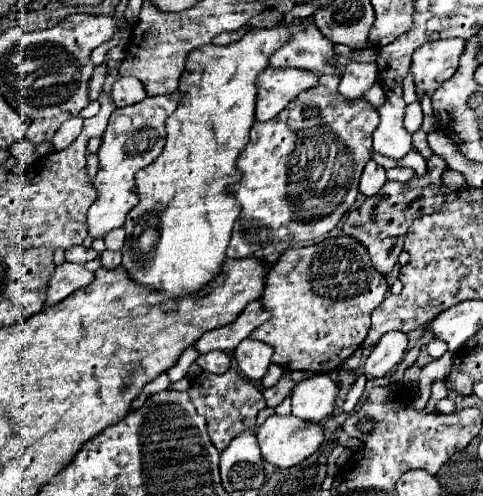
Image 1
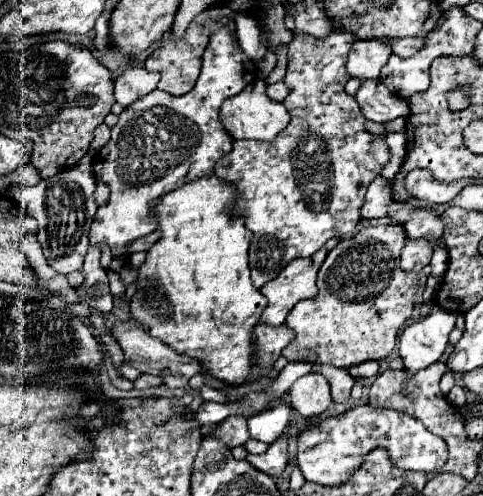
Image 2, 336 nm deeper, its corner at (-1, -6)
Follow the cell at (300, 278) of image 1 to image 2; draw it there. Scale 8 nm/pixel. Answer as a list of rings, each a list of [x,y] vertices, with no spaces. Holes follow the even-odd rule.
[[[399,224],[367,226],[359,234],[341,240],[325,258],[317,286],[319,294],[311,300],[301,300],[289,312],[285,324],[295,330],[295,340],[283,350],[283,356],[293,362],[333,364],[337,368],[349,368],[365,360],[383,360],[395,346],[395,340],[415,308],[415,294],[419,286],[419,274],[407,274],[401,270],[401,250],[405,246],[405,232]]]

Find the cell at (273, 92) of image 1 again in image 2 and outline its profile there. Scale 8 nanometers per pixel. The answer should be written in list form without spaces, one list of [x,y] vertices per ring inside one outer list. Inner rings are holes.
[[[255,80],[251,86],[247,86],[241,94],[229,98],[221,106],[221,124],[225,126],[225,132],[233,140],[263,140],[271,142],[287,124],[289,124],[289,112],[281,102],[273,102],[265,94],[265,82]]]

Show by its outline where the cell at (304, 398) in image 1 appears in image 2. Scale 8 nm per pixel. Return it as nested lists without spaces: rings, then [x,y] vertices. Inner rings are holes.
[[[315,372],[299,378],[289,390],[289,400],[291,406],[305,418],[321,414],[331,404],[327,378]]]

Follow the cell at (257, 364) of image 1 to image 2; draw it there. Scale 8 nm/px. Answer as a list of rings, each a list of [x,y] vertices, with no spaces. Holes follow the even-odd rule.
[[[285,324],[281,326],[255,326],[255,338],[257,338],[257,364],[259,366],[273,366],[273,362],[281,356],[281,350],[295,338],[293,330]]]

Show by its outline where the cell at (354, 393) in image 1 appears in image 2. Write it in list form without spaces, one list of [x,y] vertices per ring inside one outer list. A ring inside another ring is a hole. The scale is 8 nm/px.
[[[313,364],[313,372],[319,372],[329,380],[333,402],[345,402],[351,396],[351,388],[355,380],[347,370],[341,370],[329,364]]]

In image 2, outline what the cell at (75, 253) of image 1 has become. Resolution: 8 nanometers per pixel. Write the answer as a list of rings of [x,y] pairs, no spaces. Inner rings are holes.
[[[67,168],[55,178],[41,180],[35,186],[21,188],[15,194],[17,202],[27,208],[29,216],[33,216],[39,224],[37,236],[43,246],[43,254],[47,258],[47,264],[55,268],[59,274],[69,274],[75,270],[81,270],[83,258],[89,248],[89,226],[93,222],[93,216],[97,212],[95,202],[95,176],[93,172],[83,172],[79,168]]]

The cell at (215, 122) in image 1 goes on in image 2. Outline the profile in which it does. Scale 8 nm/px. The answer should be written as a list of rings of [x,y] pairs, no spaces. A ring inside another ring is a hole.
[[[217,176],[213,178],[199,178],[195,182],[187,182],[181,188],[177,188],[175,192],[169,192],[161,198],[161,202],[155,206],[155,216],[159,220],[159,232],[163,234],[163,238],[151,246],[151,250],[147,252],[147,262],[139,268],[139,276],[137,276],[137,294],[131,298],[131,316],[135,320],[139,320],[145,330],[151,336],[157,336],[159,340],[163,340],[167,346],[171,346],[177,354],[187,354],[191,358],[195,358],[197,362],[201,362],[201,368],[205,372],[209,372],[211,376],[219,378],[221,382],[229,384],[229,386],[241,386],[243,382],[247,382],[249,374],[251,374],[251,366],[255,364],[255,338],[253,338],[253,328],[261,318],[261,312],[265,310],[267,302],[263,298],[263,294],[259,290],[255,290],[251,278],[249,278],[249,266],[247,266],[247,250],[249,250],[249,242],[251,242],[251,232],[245,228],[241,218],[235,218],[231,214],[231,208],[237,200],[237,190],[233,188],[233,184],[221,182]]]

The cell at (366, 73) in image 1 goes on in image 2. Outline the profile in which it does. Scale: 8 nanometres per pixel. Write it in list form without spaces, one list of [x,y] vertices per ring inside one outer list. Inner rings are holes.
[[[355,36],[353,46],[349,50],[347,72],[361,80],[379,78],[379,72],[387,64],[387,58],[391,56],[391,52],[393,50],[387,42],[381,42],[377,38]]]

